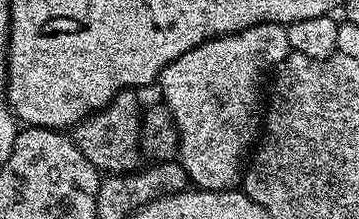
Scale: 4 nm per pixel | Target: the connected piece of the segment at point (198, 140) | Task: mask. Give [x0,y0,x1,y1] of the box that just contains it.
[161,23,290,191]

